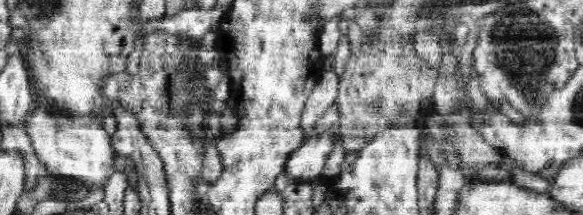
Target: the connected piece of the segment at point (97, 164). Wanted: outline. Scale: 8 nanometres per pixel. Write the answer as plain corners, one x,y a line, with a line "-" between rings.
39,99
39,107
33,115
24,117
23,128
31,138
31,143
37,158
41,159
49,173
59,173
59,176
77,177
89,187
103,188
109,177
116,175
115,158
117,153
111,145
111,136
103,128
101,121
93,116
53,115
47,111
45,101

